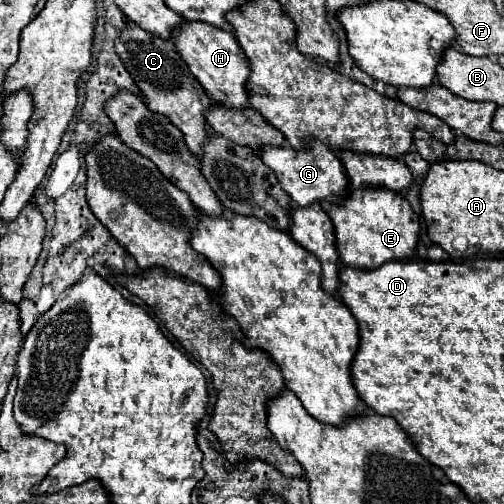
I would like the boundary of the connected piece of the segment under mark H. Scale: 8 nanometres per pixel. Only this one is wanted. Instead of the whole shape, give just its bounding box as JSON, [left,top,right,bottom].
[173,21,251,109]

